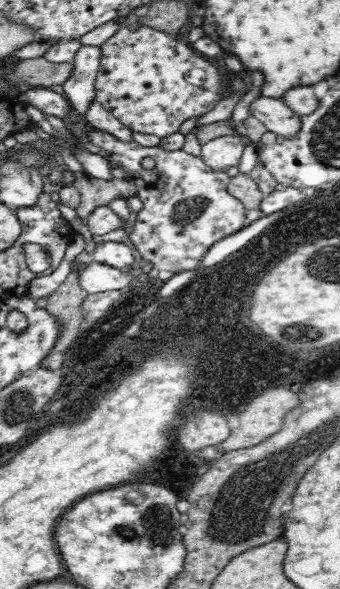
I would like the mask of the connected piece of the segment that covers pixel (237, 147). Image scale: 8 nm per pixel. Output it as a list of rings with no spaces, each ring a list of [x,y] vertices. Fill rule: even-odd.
[[[225,135],[218,136],[213,140],[204,144],[201,149],[201,157],[204,160],[204,163],[215,172],[225,173],[227,168],[231,166],[238,166],[241,154],[243,152],[244,146],[246,144],[246,139],[238,135]]]

